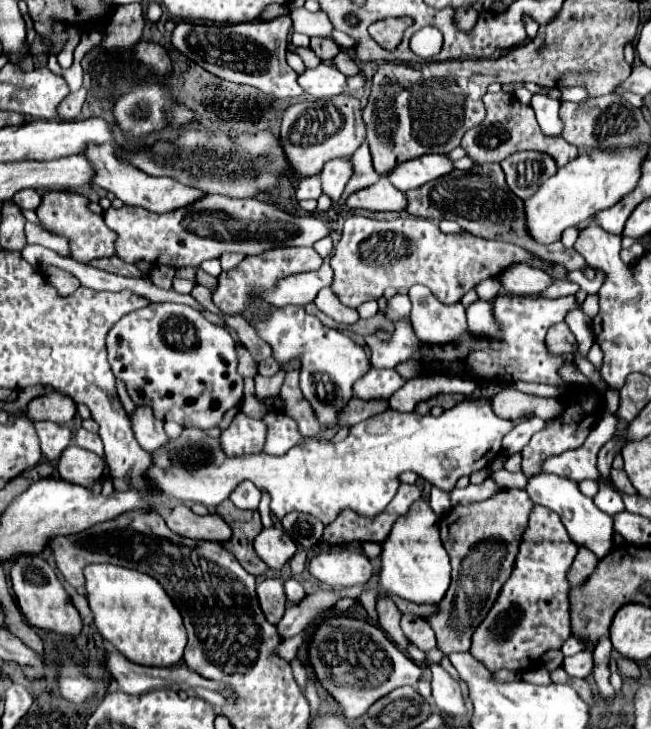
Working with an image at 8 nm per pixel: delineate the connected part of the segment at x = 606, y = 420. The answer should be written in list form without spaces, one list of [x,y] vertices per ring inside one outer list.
[[[604,413],[598,425],[590,431],[582,447],[566,451],[558,457],[548,457],[542,465],[542,473],[554,473],[554,475],[572,479],[576,483],[584,479],[602,481],[596,467],[596,457],[602,445],[614,435],[614,431],[616,431],[616,417],[612,413]]]

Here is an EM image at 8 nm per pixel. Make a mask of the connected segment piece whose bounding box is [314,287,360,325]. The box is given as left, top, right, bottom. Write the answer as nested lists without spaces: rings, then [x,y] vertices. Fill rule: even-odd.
[[[324,287],[318,291],[316,299],[314,299],[316,307],[320,311],[324,311],[328,317],[332,317],[336,323],[346,323],[346,325],[354,325],[360,317],[354,309],[346,309],[346,305],[342,305],[338,301],[338,297],[332,293],[330,287]]]

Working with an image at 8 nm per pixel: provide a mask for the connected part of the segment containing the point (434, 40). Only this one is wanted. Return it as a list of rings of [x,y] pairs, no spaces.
[[[424,27],[410,37],[410,49],[420,57],[434,57],[442,49],[442,33],[436,27]]]

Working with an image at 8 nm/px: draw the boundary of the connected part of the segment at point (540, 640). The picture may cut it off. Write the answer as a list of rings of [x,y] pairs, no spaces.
[[[536,505],[530,513],[530,523],[524,531],[514,571],[472,637],[470,653],[490,673],[496,673],[498,669],[528,671],[530,661],[538,663],[546,651],[560,649],[572,635],[568,601],[570,583],[566,573],[578,549],[580,547],[574,545],[560,517],[554,511]]]

